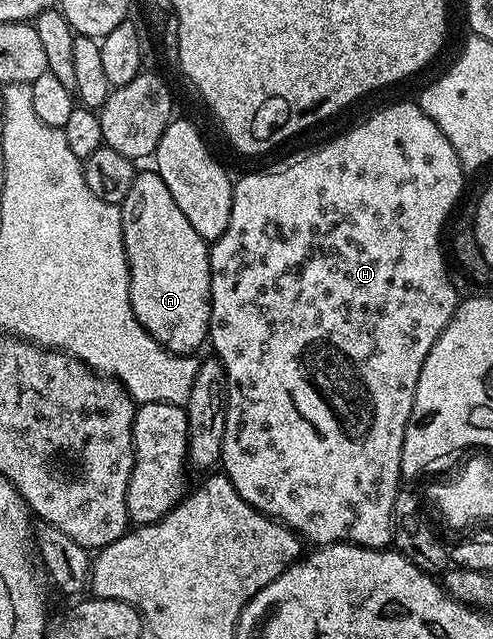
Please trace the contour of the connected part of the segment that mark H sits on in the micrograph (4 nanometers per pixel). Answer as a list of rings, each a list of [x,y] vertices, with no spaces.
[[[420,103],[413,104],[389,104],[386,108],[381,108],[378,112],[373,112],[362,124],[357,124],[354,128],[346,130],[342,136],[337,136],[334,140],[326,142],[322,148],[317,148],[314,152],[306,154],[302,160],[297,160],[294,164],[289,164],[286,168],[281,168],[278,172],[249,172],[246,176],[236,177],[233,186],[233,201],[231,202],[231,220],[227,222],[227,230],[218,240],[212,241],[209,250],[209,265],[211,266],[211,298],[209,299],[209,334],[208,343],[213,343],[212,355],[220,360],[225,378],[227,381],[227,395],[223,405],[225,414],[225,425],[223,426],[224,445],[221,450],[220,467],[223,475],[233,483],[235,490],[255,510],[259,510],[264,516],[278,520],[280,524],[286,524],[292,532],[297,533],[302,541],[310,545],[320,546],[322,544],[358,544],[364,548],[383,548],[388,549],[393,542],[393,504],[397,500],[399,485],[402,483],[401,475],[401,455],[403,454],[403,438],[405,437],[405,427],[411,418],[411,410],[415,402],[415,386],[419,382],[419,370],[423,370],[423,362],[435,346],[439,334],[447,326],[447,322],[453,317],[453,311],[457,309],[459,295],[453,289],[453,284],[449,281],[449,272],[445,269],[445,256],[441,253],[441,227],[445,224],[445,219],[449,216],[449,211],[457,204],[457,199],[461,196],[461,191],[465,188],[465,176],[461,159],[455,154],[451,142],[427,118],[427,114],[421,108]]]

